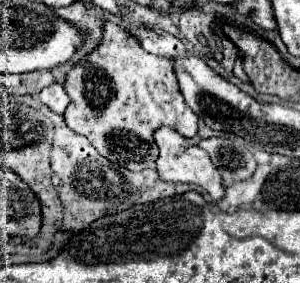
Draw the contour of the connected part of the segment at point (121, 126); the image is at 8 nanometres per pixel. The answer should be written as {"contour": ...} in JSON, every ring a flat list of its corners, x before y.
{"contour":[[103,23,99,45,75,63,63,87,71,97,65,109,67,127,85,135,111,163,119,163,131,171,143,171,155,165,159,155,153,141,155,129,165,125,183,137,197,135,197,115,183,101,171,59,143,51,139,41,117,23]]}

